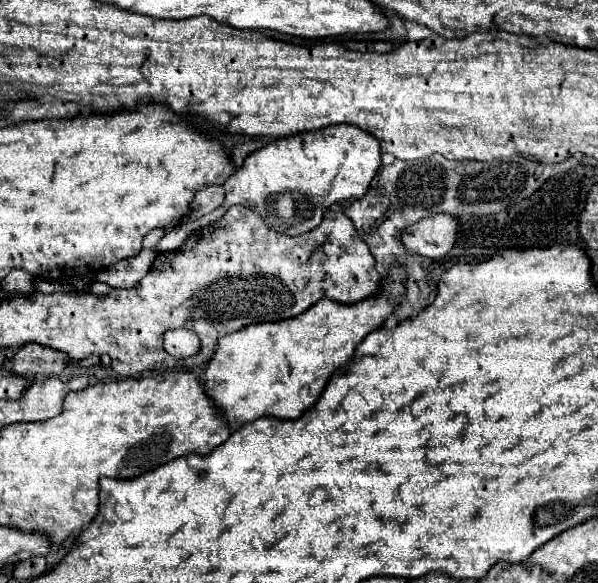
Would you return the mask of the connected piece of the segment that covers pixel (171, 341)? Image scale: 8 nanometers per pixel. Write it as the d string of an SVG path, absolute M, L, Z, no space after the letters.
M169 329L165 333L165 351L179 359L191 357L199 351L199 339L189 329Z

